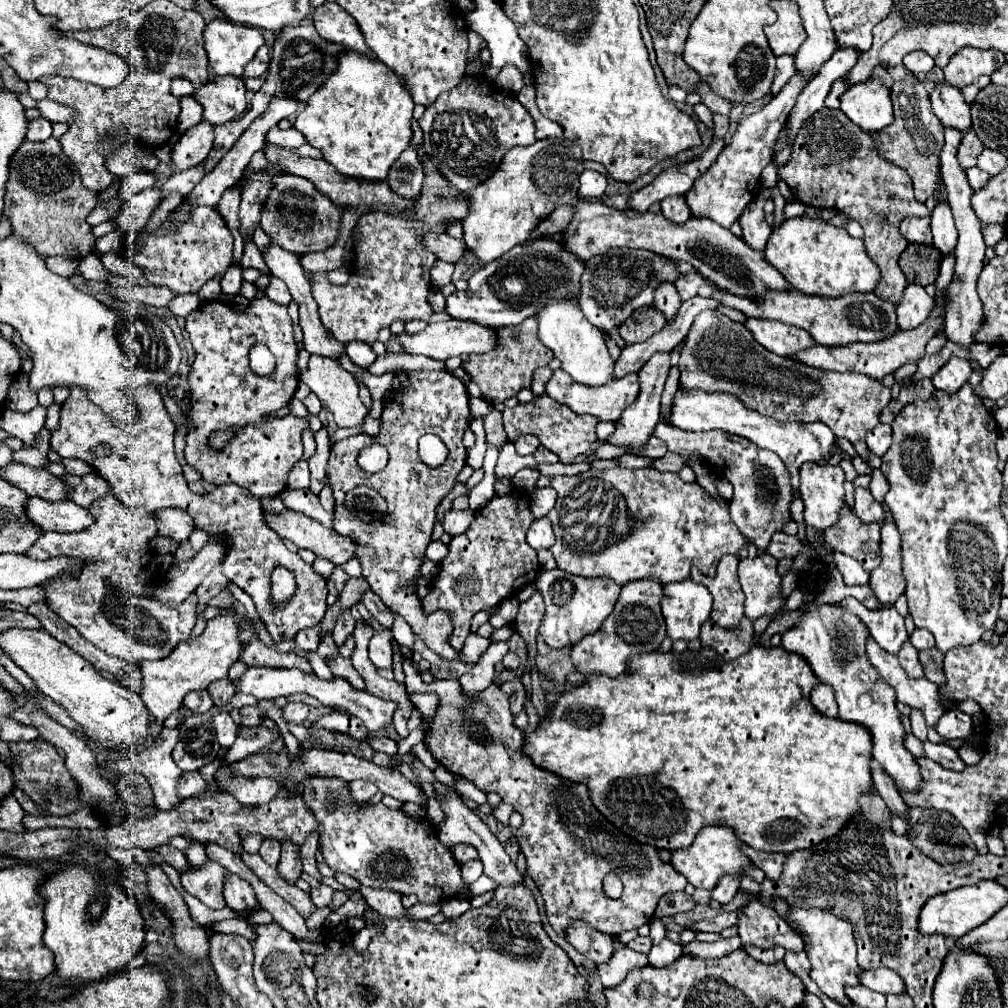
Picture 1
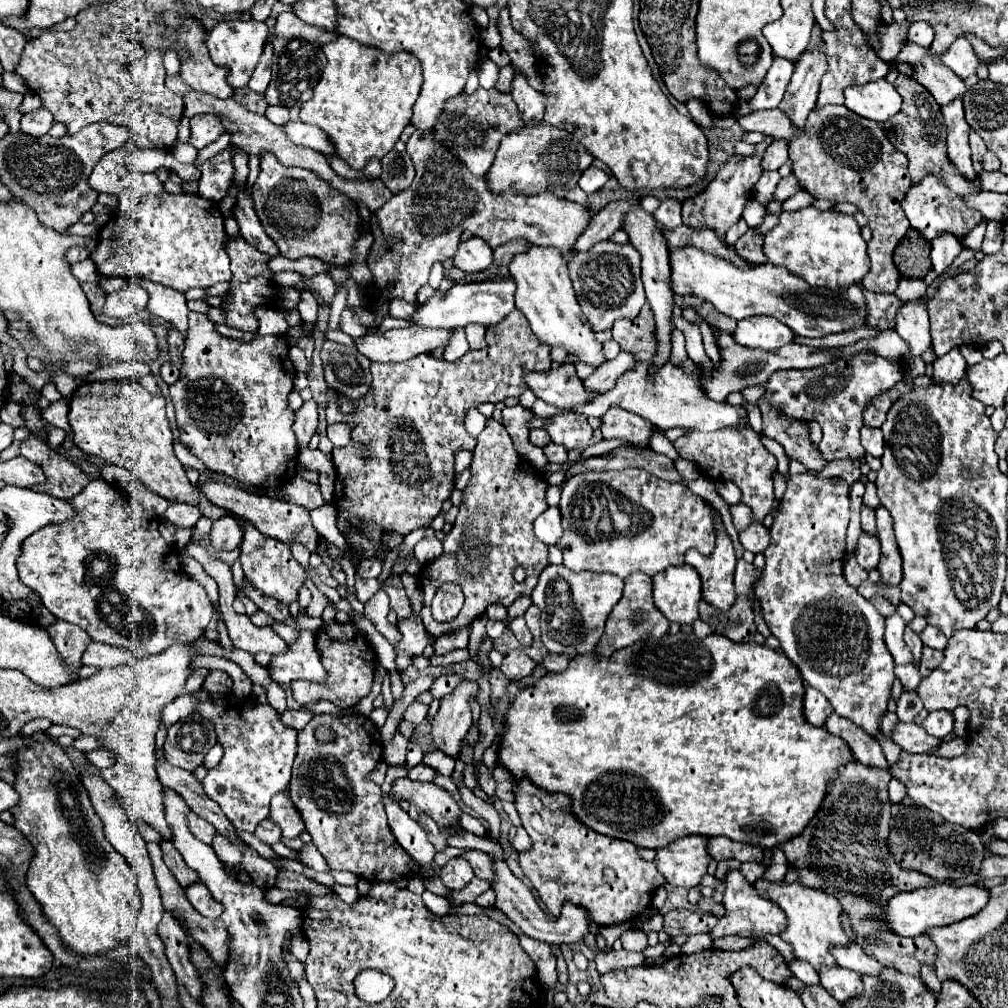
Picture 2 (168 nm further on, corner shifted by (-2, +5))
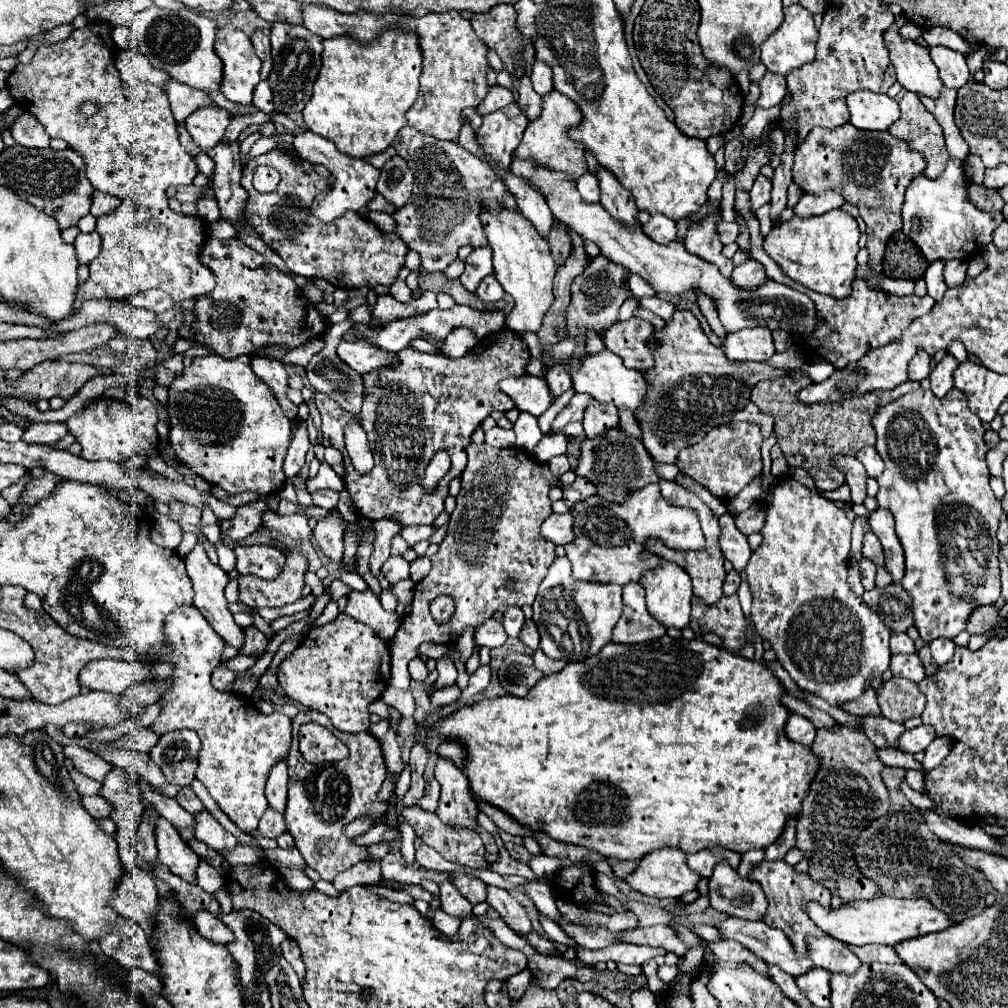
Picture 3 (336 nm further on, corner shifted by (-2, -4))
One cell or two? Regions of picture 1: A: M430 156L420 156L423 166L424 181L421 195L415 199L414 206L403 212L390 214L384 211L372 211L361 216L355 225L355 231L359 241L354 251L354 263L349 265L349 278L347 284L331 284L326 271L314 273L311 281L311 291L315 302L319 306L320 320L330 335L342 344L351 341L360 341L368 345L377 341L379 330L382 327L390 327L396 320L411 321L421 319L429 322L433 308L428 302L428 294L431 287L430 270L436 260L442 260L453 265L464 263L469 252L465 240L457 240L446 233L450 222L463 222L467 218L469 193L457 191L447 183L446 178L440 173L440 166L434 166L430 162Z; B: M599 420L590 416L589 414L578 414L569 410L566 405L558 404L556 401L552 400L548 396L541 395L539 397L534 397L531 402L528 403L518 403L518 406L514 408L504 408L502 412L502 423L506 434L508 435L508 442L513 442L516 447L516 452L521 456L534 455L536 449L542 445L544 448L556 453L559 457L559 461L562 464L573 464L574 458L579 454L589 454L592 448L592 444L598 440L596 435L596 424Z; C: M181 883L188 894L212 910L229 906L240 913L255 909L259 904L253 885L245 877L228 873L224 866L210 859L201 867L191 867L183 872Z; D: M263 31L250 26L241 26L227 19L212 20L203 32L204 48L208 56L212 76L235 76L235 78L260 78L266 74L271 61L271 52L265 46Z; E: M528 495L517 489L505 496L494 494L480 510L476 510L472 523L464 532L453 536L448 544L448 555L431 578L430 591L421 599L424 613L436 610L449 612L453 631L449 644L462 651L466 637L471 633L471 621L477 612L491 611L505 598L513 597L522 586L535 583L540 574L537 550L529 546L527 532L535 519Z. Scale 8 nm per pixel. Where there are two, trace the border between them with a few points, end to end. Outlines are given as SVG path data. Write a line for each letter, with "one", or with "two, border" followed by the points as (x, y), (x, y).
A: two, border (445, 233), (437, 233), (430, 230), (422, 239), (425, 246), (437, 258)
B: two, border (513, 442), (520, 435), (530, 433), (541, 444)
C: two, border (229, 873), (223, 880), (222, 886), (223, 899), (227, 905)
D: two, border (263, 45), (244, 67), (243, 77)
E: one

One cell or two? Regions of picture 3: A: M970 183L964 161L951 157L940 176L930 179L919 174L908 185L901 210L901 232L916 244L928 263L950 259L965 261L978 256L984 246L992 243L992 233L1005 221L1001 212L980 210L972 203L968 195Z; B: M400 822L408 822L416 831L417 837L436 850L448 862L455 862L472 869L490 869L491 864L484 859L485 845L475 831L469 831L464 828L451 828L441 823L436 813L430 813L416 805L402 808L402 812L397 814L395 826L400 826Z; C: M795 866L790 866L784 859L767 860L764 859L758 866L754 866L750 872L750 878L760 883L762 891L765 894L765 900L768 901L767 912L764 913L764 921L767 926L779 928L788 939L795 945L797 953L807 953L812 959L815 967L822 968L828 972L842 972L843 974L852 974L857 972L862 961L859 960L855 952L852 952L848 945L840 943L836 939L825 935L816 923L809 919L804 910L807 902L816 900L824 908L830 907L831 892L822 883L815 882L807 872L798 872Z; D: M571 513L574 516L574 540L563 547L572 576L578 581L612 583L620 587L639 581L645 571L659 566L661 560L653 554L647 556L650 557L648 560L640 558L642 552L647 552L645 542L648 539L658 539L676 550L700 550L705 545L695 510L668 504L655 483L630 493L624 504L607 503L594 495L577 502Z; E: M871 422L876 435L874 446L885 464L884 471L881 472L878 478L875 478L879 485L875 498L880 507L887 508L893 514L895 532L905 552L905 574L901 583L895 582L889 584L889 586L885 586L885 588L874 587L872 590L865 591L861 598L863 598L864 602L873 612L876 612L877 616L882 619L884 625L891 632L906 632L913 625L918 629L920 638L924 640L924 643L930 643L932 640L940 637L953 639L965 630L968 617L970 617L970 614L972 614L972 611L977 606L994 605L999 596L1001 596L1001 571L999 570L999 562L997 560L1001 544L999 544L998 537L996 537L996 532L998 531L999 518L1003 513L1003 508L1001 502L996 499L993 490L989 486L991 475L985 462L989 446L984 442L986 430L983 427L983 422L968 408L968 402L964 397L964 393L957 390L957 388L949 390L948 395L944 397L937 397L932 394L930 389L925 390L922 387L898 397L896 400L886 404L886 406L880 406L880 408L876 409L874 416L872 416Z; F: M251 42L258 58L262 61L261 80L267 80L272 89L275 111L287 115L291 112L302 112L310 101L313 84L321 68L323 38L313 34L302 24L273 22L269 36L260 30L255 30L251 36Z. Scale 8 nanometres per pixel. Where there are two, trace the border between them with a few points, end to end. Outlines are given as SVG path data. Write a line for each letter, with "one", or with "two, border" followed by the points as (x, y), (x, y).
A: one
B: one
C: two, border (824, 935), (807, 935), (804, 938), (807, 952)
D: one
E: two, border (901, 582), (901, 586), (911, 600), (913, 624)
F: two, border (269, 36), (272, 67), (267, 81)

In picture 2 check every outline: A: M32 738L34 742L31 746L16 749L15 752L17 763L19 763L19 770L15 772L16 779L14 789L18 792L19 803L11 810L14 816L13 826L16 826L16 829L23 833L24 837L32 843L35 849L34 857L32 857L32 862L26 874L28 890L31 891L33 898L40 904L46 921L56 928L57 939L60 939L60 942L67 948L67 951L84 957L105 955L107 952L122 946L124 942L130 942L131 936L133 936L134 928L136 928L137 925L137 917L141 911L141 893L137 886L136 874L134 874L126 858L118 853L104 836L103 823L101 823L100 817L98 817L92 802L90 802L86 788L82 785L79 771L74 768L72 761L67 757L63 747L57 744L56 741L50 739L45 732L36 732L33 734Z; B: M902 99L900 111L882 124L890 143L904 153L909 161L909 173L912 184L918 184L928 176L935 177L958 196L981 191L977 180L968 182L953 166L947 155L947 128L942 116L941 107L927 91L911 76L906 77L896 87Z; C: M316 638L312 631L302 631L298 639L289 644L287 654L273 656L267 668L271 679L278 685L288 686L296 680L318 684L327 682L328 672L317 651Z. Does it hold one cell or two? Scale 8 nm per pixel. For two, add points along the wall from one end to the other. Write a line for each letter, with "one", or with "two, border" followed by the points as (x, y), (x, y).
A: one
B: one
C: one

